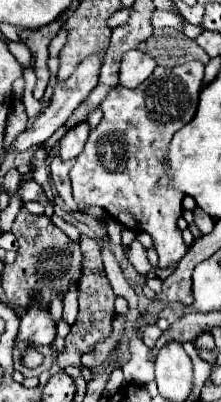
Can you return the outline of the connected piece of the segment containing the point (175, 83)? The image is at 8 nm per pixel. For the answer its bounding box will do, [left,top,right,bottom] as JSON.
[71,63,203,267]

